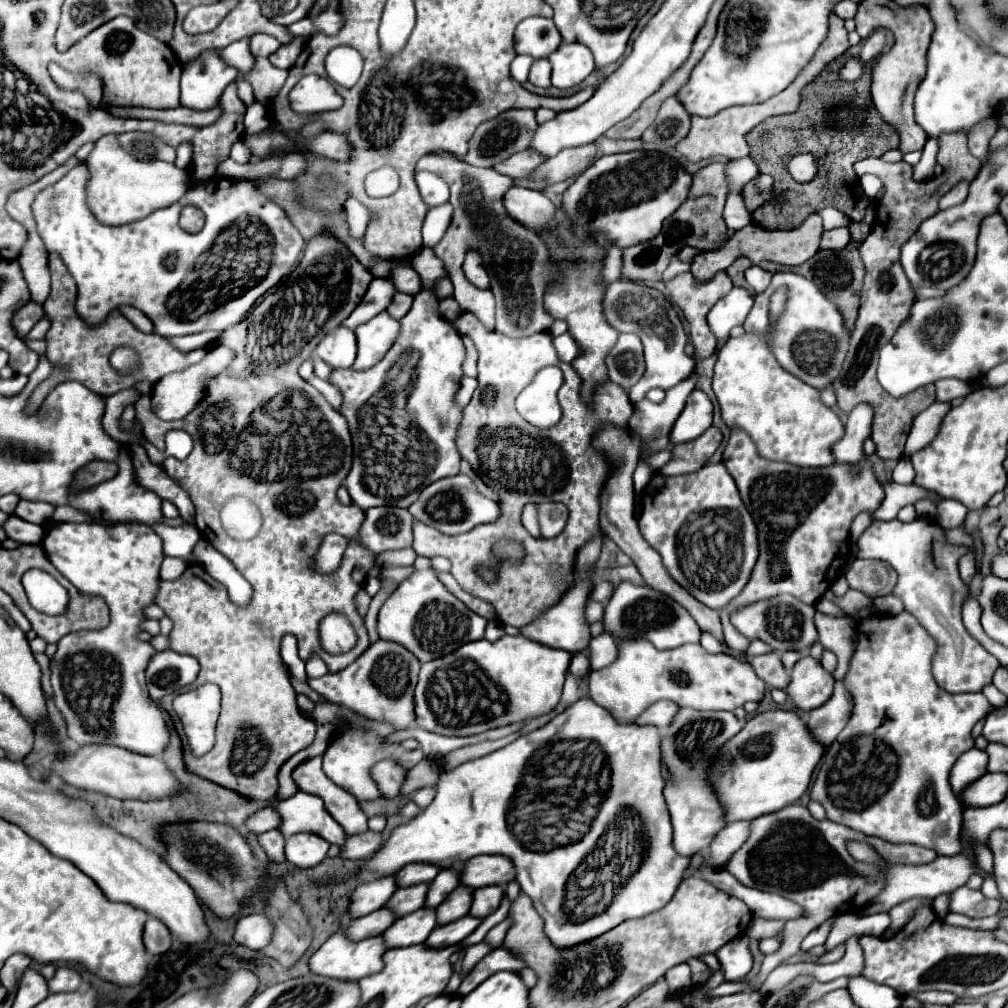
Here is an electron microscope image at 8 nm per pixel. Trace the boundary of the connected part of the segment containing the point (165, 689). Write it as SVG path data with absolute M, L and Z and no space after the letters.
M174 650L158 652L146 670L150 698L156 702L166 694L174 694L174 690L192 684L196 676L198 660L194 656L178 654Z

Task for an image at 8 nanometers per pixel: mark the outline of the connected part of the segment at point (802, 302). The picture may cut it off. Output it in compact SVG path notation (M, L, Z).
M782 272L774 274L770 286L754 298L754 306L744 322L746 332L758 332L766 334L768 332L768 300L772 292L778 286L790 288L790 298L786 304L786 310L776 326L776 334L772 340L772 352L776 360L788 370L790 374L798 376L812 388L824 390L834 384L834 380L842 374L842 364L850 348L850 330L846 328L844 316L836 308L834 302L830 302L814 282L802 278L800 274L792 272Z

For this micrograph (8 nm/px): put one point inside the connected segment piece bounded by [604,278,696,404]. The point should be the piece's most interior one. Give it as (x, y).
(629, 306)

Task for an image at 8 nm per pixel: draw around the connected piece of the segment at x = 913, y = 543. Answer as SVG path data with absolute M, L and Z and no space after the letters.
M874 520L872 526L858 538L858 558L872 558L888 562L898 572L898 584L894 588L894 594L904 602L904 610L914 614L918 622L928 630L932 638L938 642L938 654L932 662L932 674L940 688L950 692L980 692L986 684L992 682L992 676L996 668L1000 666L998 660L982 648L978 640L974 640L968 630L962 624L962 598L966 598L968 586L960 580L958 574L958 558L966 554L966 546L950 546L944 538L944 530L934 520L914 520L914 522L900 522L900 520Z

